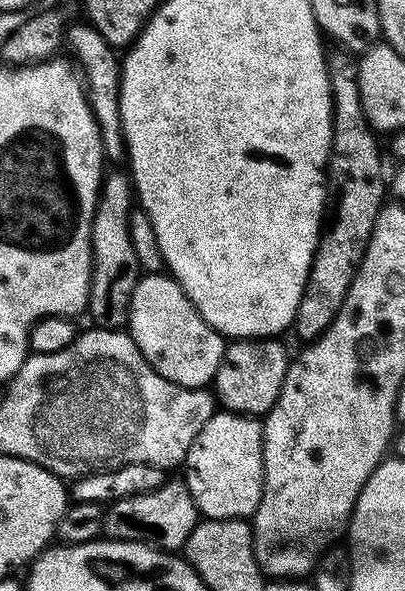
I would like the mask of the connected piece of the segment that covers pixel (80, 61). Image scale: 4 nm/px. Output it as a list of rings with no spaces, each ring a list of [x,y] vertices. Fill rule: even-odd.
[[[90,23],[82,24],[68,24],[65,30],[65,45],[66,48],[67,45],[71,48],[72,55],[70,54],[70,56],[73,58],[74,64],[81,70],[81,77],[87,90],[87,102],[91,104],[91,109],[95,112],[95,119],[101,131],[104,158],[108,162],[122,162],[127,156],[127,144],[123,141],[121,111],[119,110],[119,71],[121,61],[116,50],[112,49],[109,43],[105,43],[105,39],[101,39],[101,35]]]

